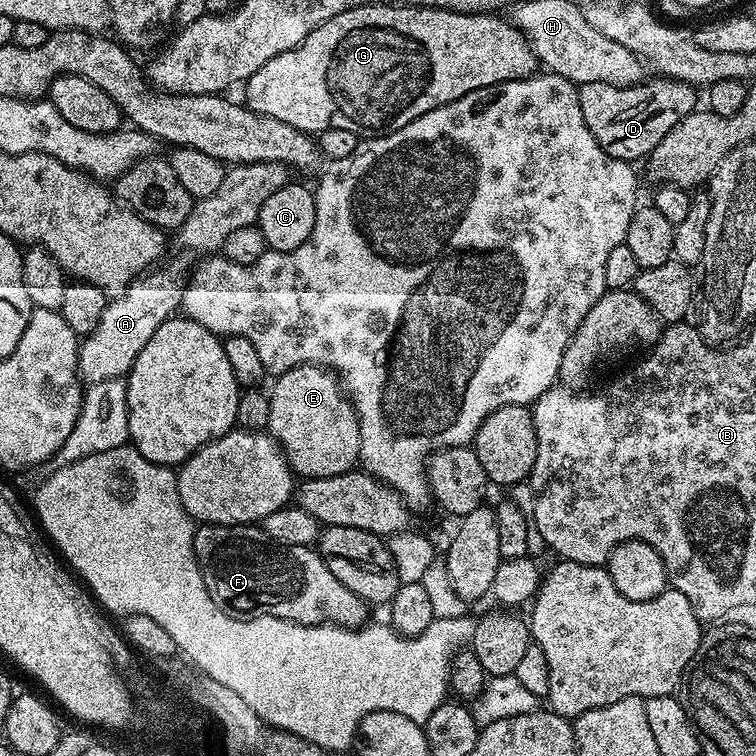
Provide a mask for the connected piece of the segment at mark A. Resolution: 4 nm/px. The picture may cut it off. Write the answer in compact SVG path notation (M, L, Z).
M152 270L137 276L123 294L109 299L106 310L102 310L98 326L89 336L81 339L78 358L81 381L85 385L90 385L127 377L142 346L146 346L146 342L154 338L154 330L158 330L162 322L177 315L181 304L181 281L176 281L170 273L156 273L156 270Z

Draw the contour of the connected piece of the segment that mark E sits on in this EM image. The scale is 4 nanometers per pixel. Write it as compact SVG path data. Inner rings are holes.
M303 364L279 373L267 393L270 402L270 422L267 433L280 445L288 465L297 477L313 480L330 478L334 474L346 474L357 467L360 458L360 419L352 408L337 373L318 364Z

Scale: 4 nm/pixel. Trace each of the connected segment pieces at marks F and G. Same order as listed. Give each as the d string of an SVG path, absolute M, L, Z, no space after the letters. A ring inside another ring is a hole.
M200 524L194 534L194 554L210 598L226 614L239 620L273 616L299 624L343 624L360 626L369 619L369 605L358 594L346 590L312 546L286 546L271 540L263 527L250 524Z
M366 2L357 8L342 10L342 14L334 14L334 18L330 18L326 22L322 22L322 26L310 30L310 34L306 34L306 38L302 38L302 42L298 46L294 46L294 50L286 50L282 54L270 58L270 62L266 62L266 66L262 66L262 70L254 73L243 85L244 97L242 100L251 112L278 118L278 122L286 122L286 126L294 126L300 132L319 134L328 128L333 128L334 130L350 130L355 136L361 138L389 136L394 130L402 130L402 126L414 122L414 118L418 118L438 106L454 102L474 90L493 88L495 84L504 84L507 80L521 80L537 71L538 61L531 46L528 45L528 39L513 26L511 19L504 17L503 20L500 16L503 15L452 12L448 8L418 8L415 6L399 8L396 4Z

